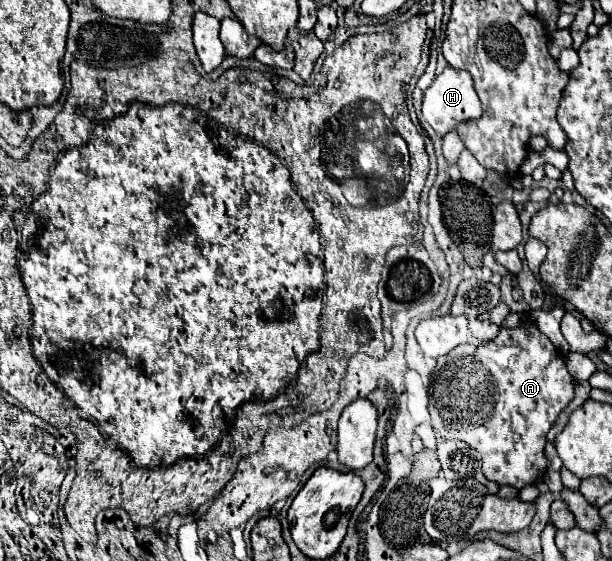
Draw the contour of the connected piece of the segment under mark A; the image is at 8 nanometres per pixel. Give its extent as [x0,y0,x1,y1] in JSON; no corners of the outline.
[428,322,574,490]

